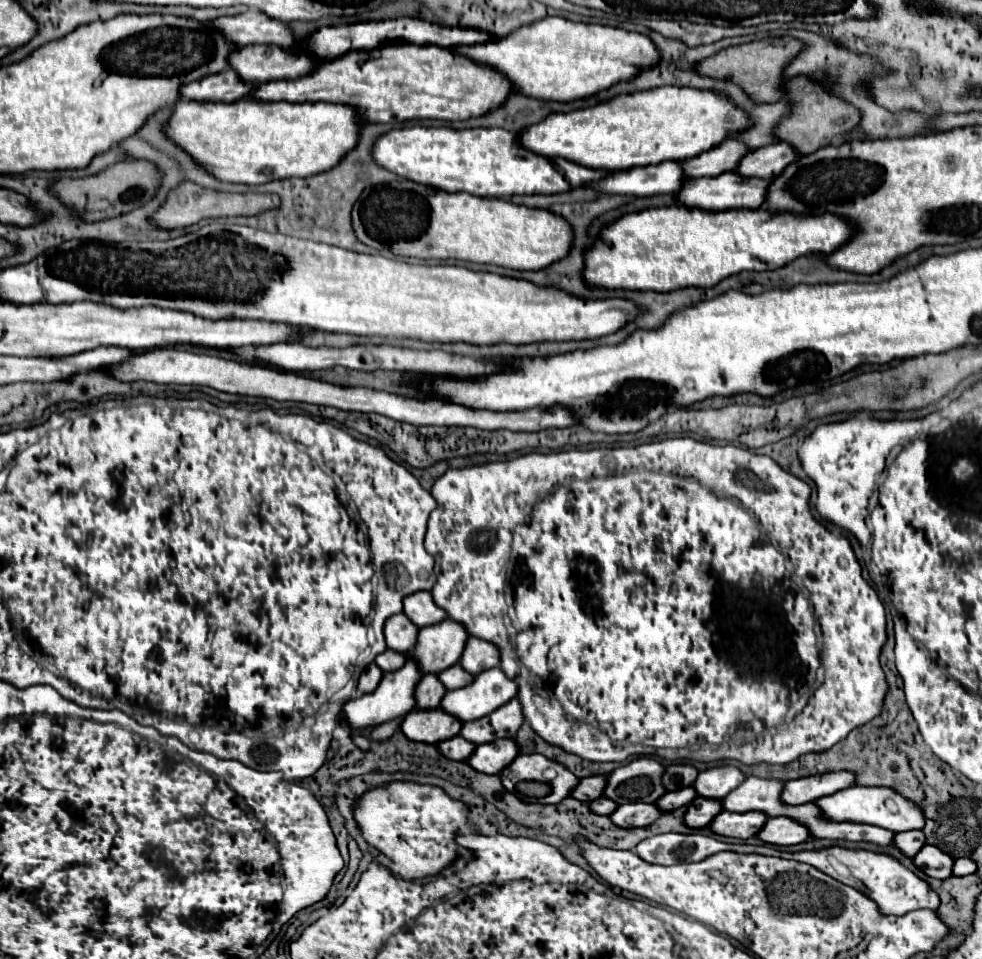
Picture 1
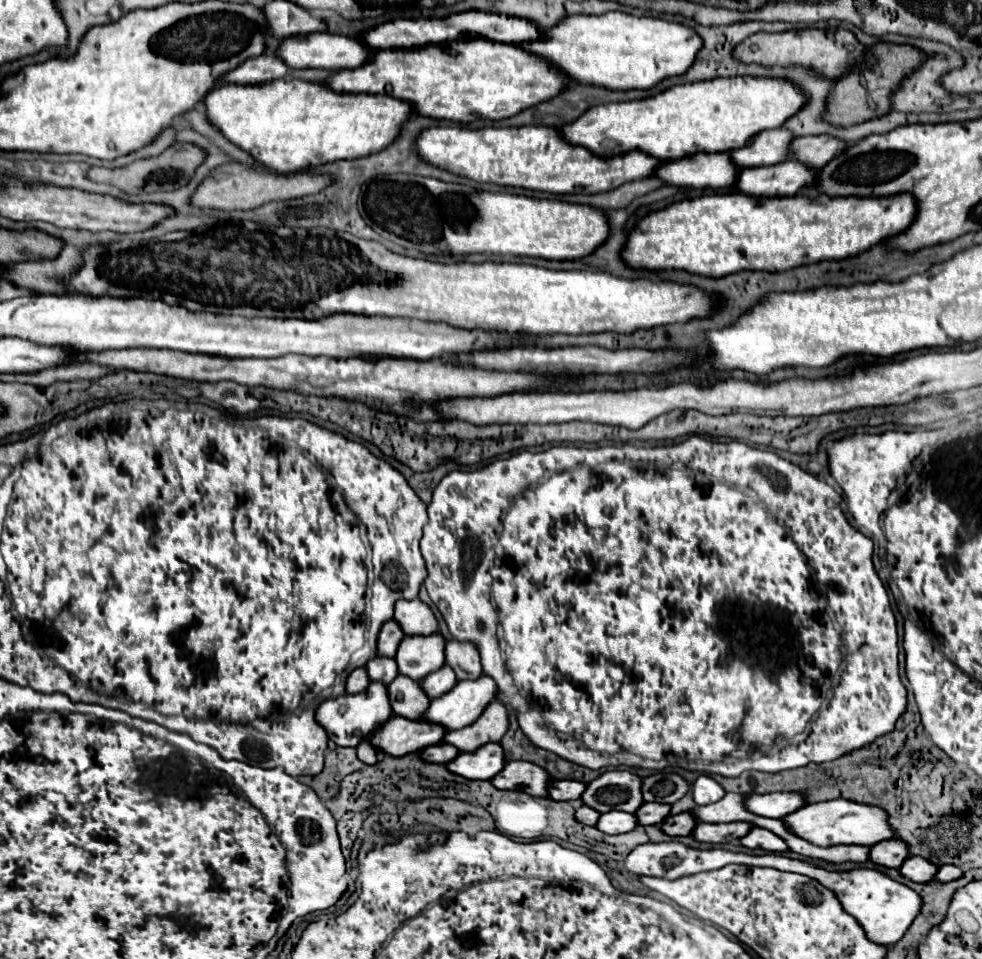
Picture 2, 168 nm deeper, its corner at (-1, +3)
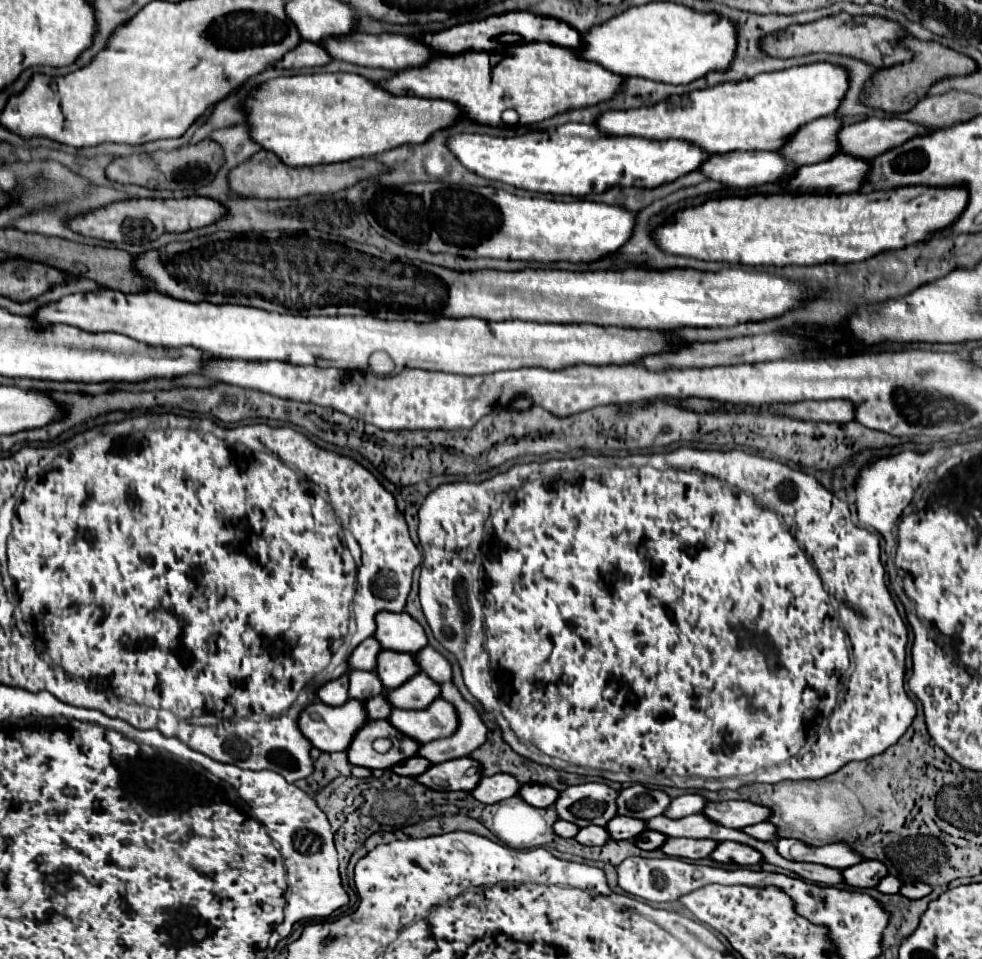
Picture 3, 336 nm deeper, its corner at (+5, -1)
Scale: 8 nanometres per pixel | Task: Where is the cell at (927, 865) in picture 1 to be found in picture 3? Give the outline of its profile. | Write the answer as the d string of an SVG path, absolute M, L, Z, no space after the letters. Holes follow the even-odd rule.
M885 876L881 882L879 882L879 892L885 892L885 894L891 894L891 892L899 892L901 884L897 880L897 876Z

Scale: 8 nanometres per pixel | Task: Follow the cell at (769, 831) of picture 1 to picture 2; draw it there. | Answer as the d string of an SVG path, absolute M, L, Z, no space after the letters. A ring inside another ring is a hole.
M751 828L743 838L741 838L741 844L745 848L761 848L765 852L785 852L787 850L787 844L775 836L773 832L765 830L765 828Z

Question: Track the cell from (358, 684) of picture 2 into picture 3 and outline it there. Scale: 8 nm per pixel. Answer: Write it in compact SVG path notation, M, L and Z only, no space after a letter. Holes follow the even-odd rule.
M341 676L333 682L327 682L319 692L319 700L323 700L329 706L341 706L349 700L349 678Z

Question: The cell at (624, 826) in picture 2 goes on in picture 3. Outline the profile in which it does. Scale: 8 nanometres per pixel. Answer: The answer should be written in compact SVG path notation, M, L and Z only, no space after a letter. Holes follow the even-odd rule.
M587 826L587 828L581 828L579 834L575 836L577 842L587 844L587 846L591 846L591 844L593 846L603 846L609 838L611 836L609 836L607 828L603 828L603 826Z

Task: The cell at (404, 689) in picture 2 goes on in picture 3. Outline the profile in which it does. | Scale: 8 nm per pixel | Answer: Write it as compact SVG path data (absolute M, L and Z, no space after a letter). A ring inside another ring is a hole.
M381 692L379 696L373 696L369 700L365 700L365 708L371 720L379 720L379 718L389 718L391 716L391 702L387 700L387 692Z

